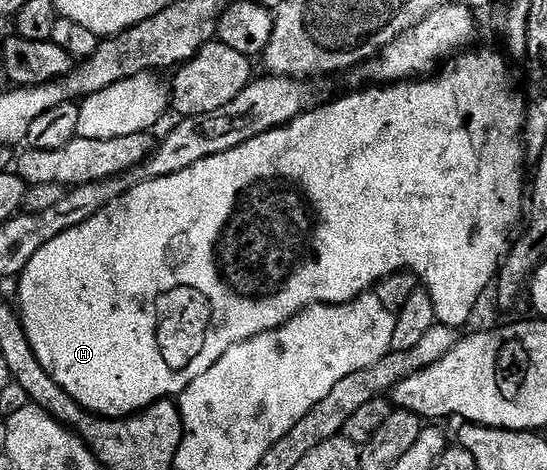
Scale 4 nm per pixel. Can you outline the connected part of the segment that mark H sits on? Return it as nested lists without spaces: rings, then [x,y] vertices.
[[[470,48],[465,52],[455,53],[452,60],[447,61],[437,71],[436,79],[438,78],[438,82],[430,82],[434,80],[407,80],[389,84],[370,84],[362,88],[366,90],[358,90],[355,94],[346,94],[343,98],[336,99],[335,102],[326,102],[323,106],[321,104],[315,105],[307,110],[305,114],[300,115],[299,118],[291,120],[287,126],[278,126],[274,130],[264,132],[260,136],[256,136],[252,140],[248,140],[244,144],[240,144],[223,154],[208,156],[204,160],[200,160],[192,168],[184,168],[184,172],[176,172],[172,176],[164,176],[163,178],[148,178],[139,181],[138,185],[133,186],[128,193],[121,194],[119,198],[109,202],[103,210],[96,212],[96,216],[92,216],[92,220],[88,220],[84,224],[80,224],[76,228],[56,236],[56,240],[48,240],[48,244],[44,244],[44,248],[40,248],[40,252],[36,252],[36,256],[32,256],[32,260],[28,260],[28,264],[22,270],[18,279],[18,295],[16,297],[16,306],[20,311],[22,327],[28,336],[28,344],[32,344],[32,352],[36,356],[36,360],[40,360],[44,372],[48,372],[48,376],[52,376],[52,380],[56,380],[56,384],[60,384],[60,388],[64,388],[64,392],[68,392],[68,396],[72,396],[72,400],[76,400],[76,404],[83,406],[89,414],[96,414],[100,418],[128,418],[131,414],[144,411],[156,402],[182,394],[184,388],[188,388],[188,384],[192,384],[192,380],[196,380],[196,376],[204,376],[204,372],[208,372],[208,368],[212,368],[212,364],[216,364],[216,360],[220,360],[220,356],[224,356],[224,352],[228,352],[228,348],[232,348],[244,340],[252,340],[264,332],[272,332],[276,328],[280,328],[288,320],[295,318],[301,310],[306,310],[310,306],[339,306],[345,302],[351,302],[353,298],[359,298],[361,294],[365,294],[371,288],[377,286],[381,278],[386,278],[389,274],[399,272],[413,274],[424,287],[426,295],[430,297],[434,305],[434,317],[437,325],[462,328],[462,325],[473,316],[474,309],[477,308],[478,301],[482,298],[482,293],[489,286],[491,289],[498,267],[501,266],[503,257],[511,245],[512,235],[515,233],[514,225],[517,224],[518,217],[520,217],[520,222],[524,214],[524,192],[522,196],[524,147],[522,144],[522,131],[526,125],[526,107],[528,102],[524,97],[523,91],[521,94],[514,87],[514,74],[510,71],[509,66],[511,63],[501,49],[498,49],[499,51],[474,49]]]

